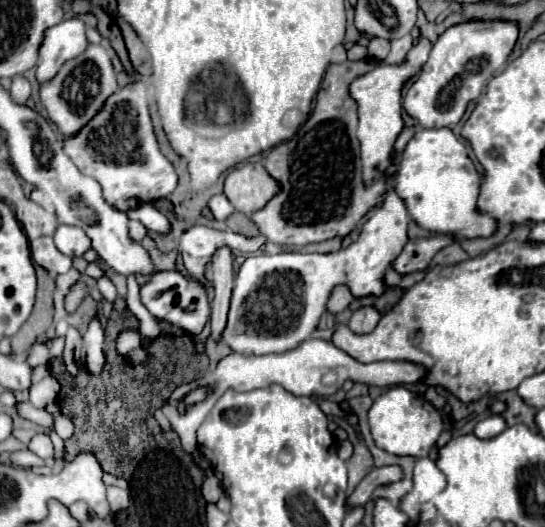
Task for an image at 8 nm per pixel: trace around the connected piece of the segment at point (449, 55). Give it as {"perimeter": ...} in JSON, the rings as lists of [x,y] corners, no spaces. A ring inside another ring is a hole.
{"perimeter":[[[466,20],[456,26],[450,26],[444,30],[438,40],[432,46],[430,58],[424,64],[420,76],[416,82],[408,88],[404,96],[404,110],[418,120],[422,128],[442,128],[442,126],[454,126],[462,120],[468,104],[476,100],[484,88],[484,82],[490,80],[510,58],[516,42],[518,42],[518,22],[514,20]]]}

